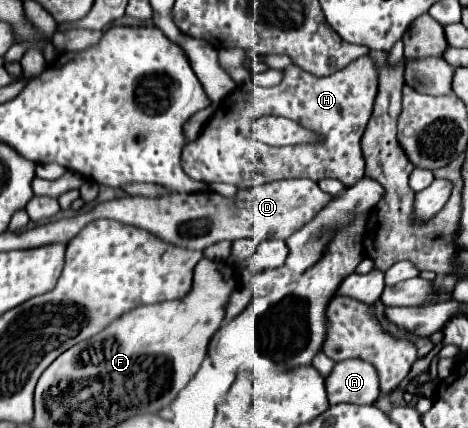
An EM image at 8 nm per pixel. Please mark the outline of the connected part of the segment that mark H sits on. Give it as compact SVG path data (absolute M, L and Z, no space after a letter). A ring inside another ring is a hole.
M370 55L352 61L348 67L330 77L312 77L296 65L282 71L284 77L276 87L258 87L254 83L240 85L220 103L196 141L182 149L180 165L188 177L202 183L230 183L238 189L264 185L278 179L306 177L320 181L324 177L338 177L344 187L356 185L364 177L364 157L360 139L372 115L378 93L378 69ZM264 115L280 115L310 125L312 131L322 133L324 141L314 147L270 147L256 141L250 133L250 121Z

